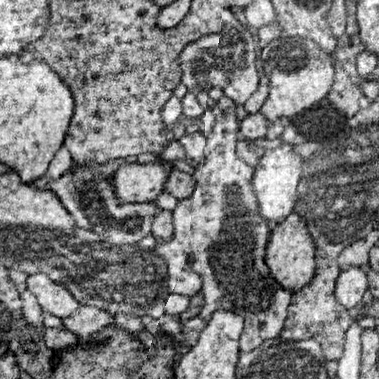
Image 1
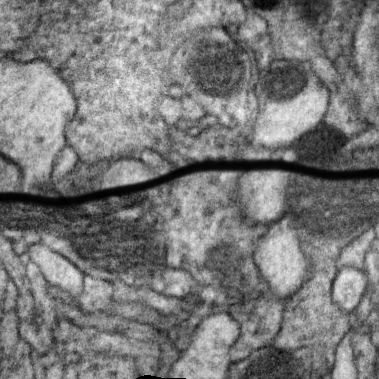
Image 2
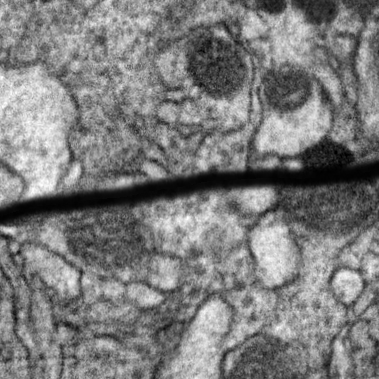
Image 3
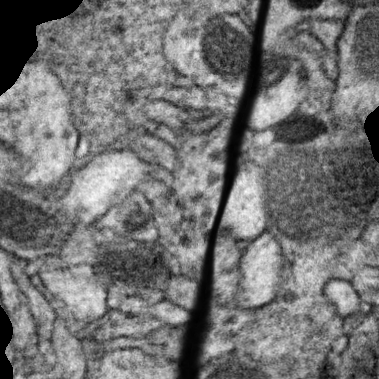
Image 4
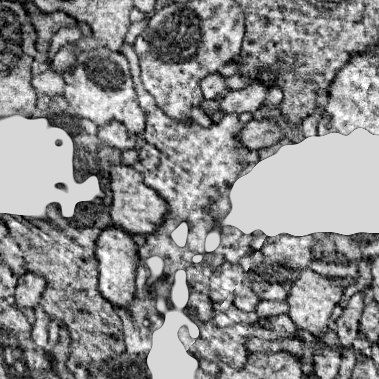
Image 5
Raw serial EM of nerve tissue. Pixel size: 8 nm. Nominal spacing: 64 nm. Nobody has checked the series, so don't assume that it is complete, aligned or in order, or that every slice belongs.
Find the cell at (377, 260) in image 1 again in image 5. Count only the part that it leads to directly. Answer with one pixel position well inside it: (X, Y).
(0, 282)

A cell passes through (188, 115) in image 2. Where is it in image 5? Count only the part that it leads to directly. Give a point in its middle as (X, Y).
(214, 84)

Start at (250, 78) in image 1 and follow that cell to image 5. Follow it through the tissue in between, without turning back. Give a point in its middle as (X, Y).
(181, 45)

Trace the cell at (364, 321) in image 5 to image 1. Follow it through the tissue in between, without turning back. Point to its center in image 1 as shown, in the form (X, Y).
(6, 373)

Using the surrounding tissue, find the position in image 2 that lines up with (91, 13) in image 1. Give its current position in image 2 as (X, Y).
(95, 10)

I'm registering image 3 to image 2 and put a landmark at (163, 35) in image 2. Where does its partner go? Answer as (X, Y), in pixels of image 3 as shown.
(166, 36)

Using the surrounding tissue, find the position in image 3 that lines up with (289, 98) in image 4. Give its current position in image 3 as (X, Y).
(315, 124)

